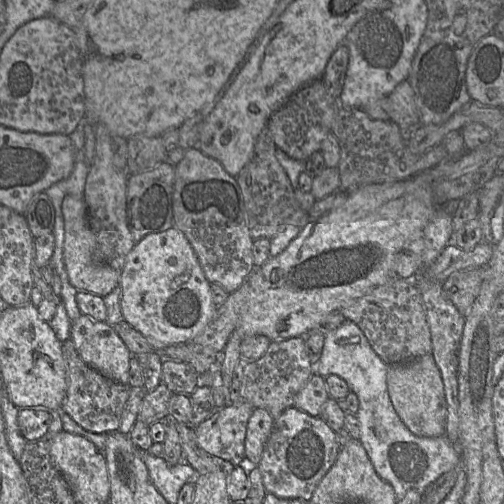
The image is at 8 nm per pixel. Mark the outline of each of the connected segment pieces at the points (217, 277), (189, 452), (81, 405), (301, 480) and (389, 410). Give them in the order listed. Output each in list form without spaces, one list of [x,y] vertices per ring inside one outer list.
[[[195,148],[186,149],[183,158],[175,166],[172,194],[173,227],[183,232],[210,284],[221,285],[227,293],[237,290],[253,271],[252,239],[245,218],[242,193],[235,177],[214,158]]]
[[[175,423],[182,447],[182,459],[188,463],[197,474],[206,474],[217,470],[224,471],[227,475],[235,466],[216,456],[210,455],[201,449],[197,443],[196,434],[192,426]]]
[[[71,339],[62,343],[62,355],[66,366],[67,391],[61,409],[86,431],[97,434],[118,431],[130,386],[111,380],[89,367],[79,357]]]
[[[294,406],[288,407],[274,420],[258,464],[266,493],[308,502],[320,480],[335,462],[339,450],[335,432],[319,416],[312,417]]]
[[[346,320],[324,337],[321,357],[314,365],[315,373],[322,377],[331,374],[339,376],[358,397],[355,417],[359,421],[359,441],[378,476],[393,488],[397,500],[401,500],[410,489],[423,493],[442,474],[461,466],[458,446],[452,444],[446,435],[418,437],[399,419],[387,390],[388,365],[373,351],[355,323]]]

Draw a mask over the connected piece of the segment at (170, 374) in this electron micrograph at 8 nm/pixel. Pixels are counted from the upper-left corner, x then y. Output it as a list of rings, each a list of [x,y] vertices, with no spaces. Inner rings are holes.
[[[163,360],[161,382],[173,394],[190,395],[198,387],[198,374],[186,363]]]

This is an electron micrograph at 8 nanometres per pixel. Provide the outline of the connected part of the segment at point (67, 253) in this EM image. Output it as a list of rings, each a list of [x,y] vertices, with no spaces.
[[[66,195],[61,209],[64,219],[63,261],[69,282],[78,291],[90,292],[104,298],[119,285],[120,271],[96,257],[96,237],[89,225],[87,205],[83,197]]]

